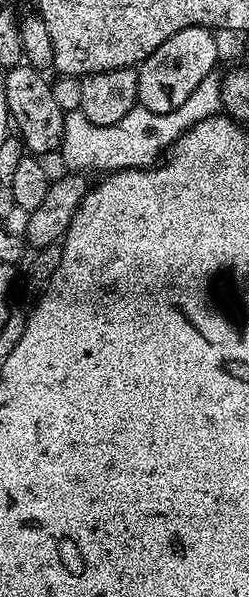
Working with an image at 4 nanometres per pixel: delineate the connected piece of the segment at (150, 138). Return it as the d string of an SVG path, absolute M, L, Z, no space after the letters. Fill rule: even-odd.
M195 91L181 108L173 112L158 114L149 112L143 106L135 105L117 124L102 126L93 124L83 115L82 110L69 110L63 115L63 145L61 155L66 168L71 172L86 172L85 170L99 170L102 166L107 168L130 169L150 168L160 161L161 156L166 155L176 138L182 136L191 126L191 118L202 119L199 114L199 94Z

